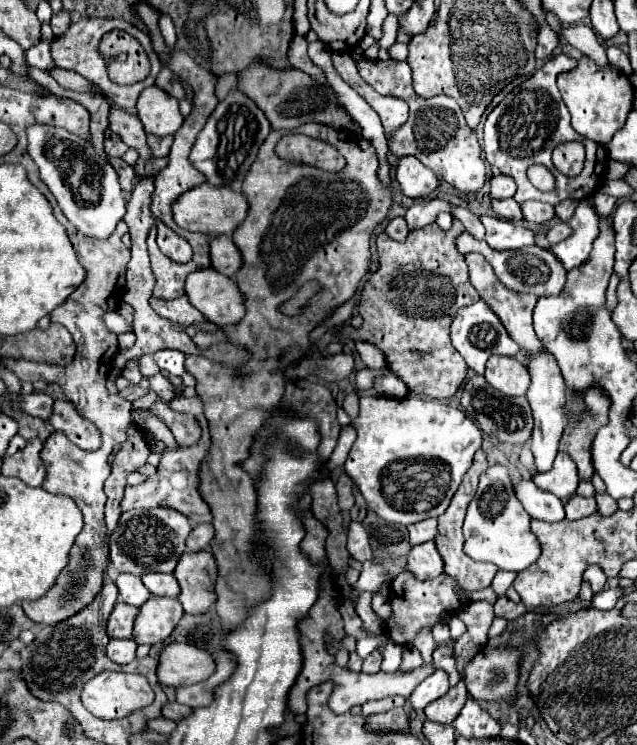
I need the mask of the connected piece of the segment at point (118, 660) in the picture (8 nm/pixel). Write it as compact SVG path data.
M119 638L119 640L111 640L107 644L105 654L115 664L129 664L129 662L135 660L135 648L137 648L135 640L131 640L131 638L127 638L127 640Z

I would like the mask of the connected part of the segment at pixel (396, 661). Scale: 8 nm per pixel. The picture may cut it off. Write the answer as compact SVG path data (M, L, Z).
M389 640L385 650L383 650L383 664L381 664L381 670L385 672L393 672L393 670L399 670L399 664L401 664L401 658L403 658L403 646Z

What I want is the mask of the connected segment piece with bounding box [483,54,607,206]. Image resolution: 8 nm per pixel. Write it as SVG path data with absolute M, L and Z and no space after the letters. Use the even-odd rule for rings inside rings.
M559 54L551 60L547 60L535 76L531 76L521 86L517 86L511 94L507 94L503 98L503 102L485 120L485 134L483 134L485 158L491 166L499 168L501 174L511 176L515 180L517 192L515 192L513 198L519 204L523 204L527 200L541 200L541 202L549 202L549 204L555 206L565 198L581 200L581 174L577 178L567 178L561 172L557 172L551 164L553 148L557 144L563 144L563 142L577 140L577 142L583 142L585 148L587 148L587 156L589 156L589 198L597 192L597 186L603 182L605 166L607 166L607 152L605 152L603 146L599 148L597 142L581 138L581 134L577 134L573 130L569 110L567 110L567 106L561 100L561 94L557 90L557 76L563 74L563 72L571 72L575 66L577 66L577 62L569 56L565 56L565 54ZM531 164L543 164L543 166L549 168L549 172L555 178L555 188L551 192L531 190L531 182L527 178L527 168Z

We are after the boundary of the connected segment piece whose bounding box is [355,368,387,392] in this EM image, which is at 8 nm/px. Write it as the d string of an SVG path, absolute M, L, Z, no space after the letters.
M363 368L363 370L359 370L359 372L357 372L357 378L355 378L359 392L365 392L365 390L373 388L373 378L377 378L377 374L385 374L385 370L387 370L387 368L381 368L381 370Z

